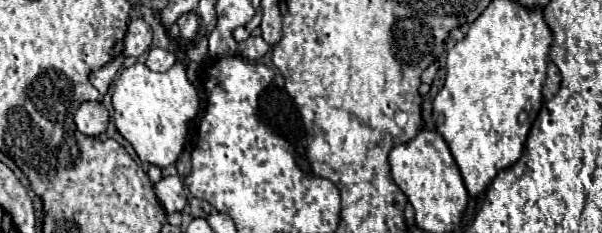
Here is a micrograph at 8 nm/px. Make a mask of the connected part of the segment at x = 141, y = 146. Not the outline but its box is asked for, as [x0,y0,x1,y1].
[113,63,197,167]

